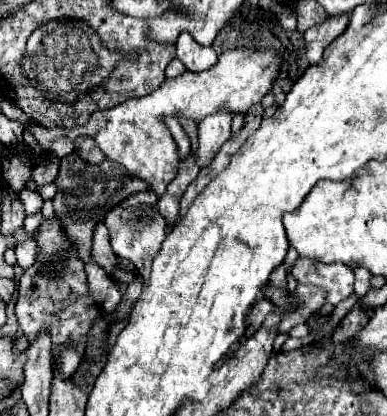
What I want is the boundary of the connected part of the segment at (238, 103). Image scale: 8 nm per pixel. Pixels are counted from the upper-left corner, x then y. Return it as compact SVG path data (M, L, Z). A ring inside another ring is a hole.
M236 47L228 49L220 55L218 63L206 71L184 71L176 79L166 79L154 93L142 97L142 99L130 99L126 103L116 105L114 109L108 111L98 111L92 115L88 125L82 127L40 127L40 125L30 125L30 133L36 135L36 141L42 149L50 149L54 139L66 135L72 141L78 135L90 135L98 141L98 147L102 153L120 165L124 165L132 175L138 175L146 179L152 189L162 195L168 187L168 183L176 177L178 171L178 147L164 125L166 115L182 115L190 117L194 121L204 119L206 115L212 115L220 107L230 109L232 113L242 111L246 113L250 105L260 103L266 93L270 93L274 81L280 75L280 65L282 57L280 51L270 49L270 47L260 47L260 49L248 49L248 47Z

